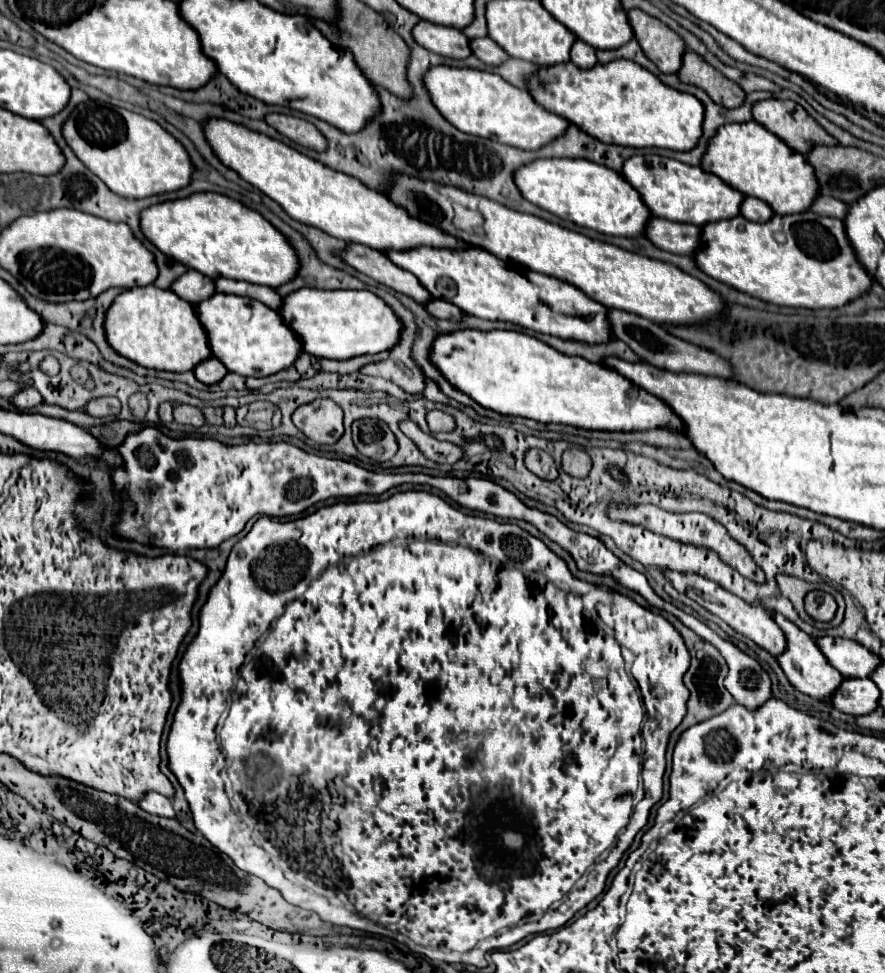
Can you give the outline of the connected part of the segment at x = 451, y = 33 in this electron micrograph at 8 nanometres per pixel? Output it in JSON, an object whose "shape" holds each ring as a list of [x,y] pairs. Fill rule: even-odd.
{"shape":[[[422,20],[414,28],[414,38],[420,46],[448,58],[468,58],[472,54],[470,40],[462,30],[452,26],[440,26],[434,22]]]}

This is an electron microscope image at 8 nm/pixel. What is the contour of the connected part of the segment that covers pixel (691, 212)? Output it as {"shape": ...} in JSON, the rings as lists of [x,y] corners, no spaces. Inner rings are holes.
{"shape":[[[658,154],[628,158],[622,168],[622,174],[640,192],[642,200],[654,216],[674,222],[704,226],[708,222],[734,218],[740,214],[740,204],[744,200],[744,194],[740,194],[740,190],[728,186],[718,176],[702,170],[700,166],[690,166],[680,160],[664,158]]]}

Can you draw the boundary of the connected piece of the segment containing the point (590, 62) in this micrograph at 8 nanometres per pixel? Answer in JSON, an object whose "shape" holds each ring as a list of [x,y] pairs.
{"shape":[[[576,40],[576,44],[572,46],[570,56],[572,56],[572,62],[574,62],[576,66],[580,66],[580,68],[592,68],[592,66],[598,64],[596,48],[588,46],[588,44],[582,42],[582,40]]]}

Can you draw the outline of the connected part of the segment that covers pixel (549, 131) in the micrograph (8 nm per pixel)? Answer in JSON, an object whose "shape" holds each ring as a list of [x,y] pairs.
{"shape":[[[436,66],[424,76],[424,82],[440,114],[466,134],[490,138],[522,150],[538,150],[544,144],[560,138],[570,126],[570,122],[562,116],[554,116],[554,112],[542,108],[530,96],[530,92],[512,86],[492,72],[476,68]]]}

